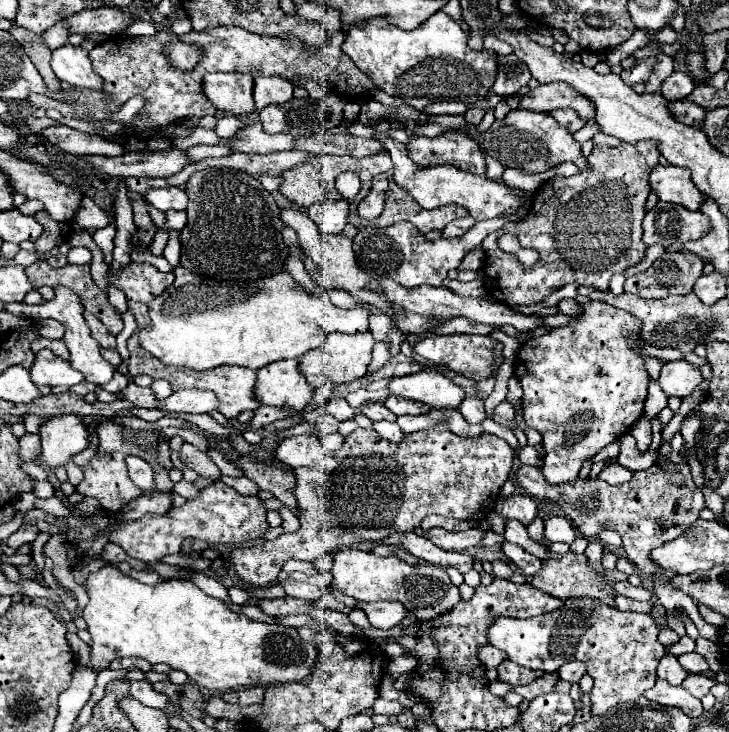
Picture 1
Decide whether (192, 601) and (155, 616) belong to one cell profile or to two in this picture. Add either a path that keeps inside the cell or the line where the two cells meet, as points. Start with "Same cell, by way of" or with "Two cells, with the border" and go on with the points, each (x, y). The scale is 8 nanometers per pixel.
Same cell, by way of (188, 594)

